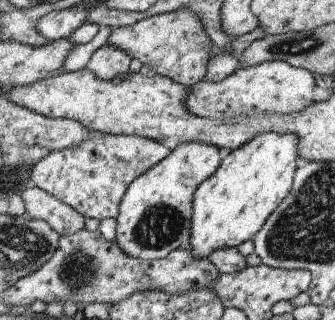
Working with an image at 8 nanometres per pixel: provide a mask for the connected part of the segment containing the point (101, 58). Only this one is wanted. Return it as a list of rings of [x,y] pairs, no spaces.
[[[104,44],[98,48],[88,61],[85,69],[95,74],[99,79],[110,80],[116,75],[129,70],[132,57],[113,44]]]

